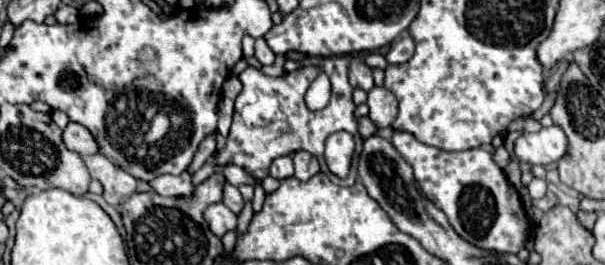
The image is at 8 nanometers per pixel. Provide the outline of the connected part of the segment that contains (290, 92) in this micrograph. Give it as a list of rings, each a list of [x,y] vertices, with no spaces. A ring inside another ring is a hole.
[[[325,57],[325,59],[319,59],[315,65],[295,69],[295,71],[285,73],[281,77],[269,77],[269,75],[261,73],[259,69],[247,67],[239,75],[239,81],[243,83],[243,91],[235,99],[235,115],[233,115],[233,125],[231,125],[231,131],[229,131],[229,137],[227,137],[227,145],[223,149],[215,151],[215,155],[213,155],[215,163],[217,165],[239,163],[241,169],[245,169],[249,175],[253,175],[255,179],[261,181],[261,179],[265,179],[269,175],[269,167],[271,167],[273,159],[305,149],[305,151],[309,151],[311,155],[315,155],[319,159],[321,171],[333,183],[337,183],[337,185],[353,185],[355,179],[357,179],[357,159],[359,159],[359,153],[361,153],[361,147],[363,147],[363,139],[357,133],[357,119],[353,115],[353,109],[355,109],[355,103],[353,103],[353,97],[351,97],[353,87],[349,85],[349,79],[347,79],[349,63],[351,63],[349,57]],[[319,73],[325,73],[331,79],[331,101],[323,111],[309,111],[305,107],[303,97],[305,97],[307,87],[311,85],[311,81]],[[263,85],[267,85],[267,95],[277,97],[279,111],[273,111],[273,115],[269,119],[263,117],[261,123],[245,123],[243,121],[243,107],[257,103],[257,91],[265,93]],[[335,131],[349,131],[353,135],[355,143],[357,143],[357,151],[355,151],[355,157],[353,157],[353,167],[351,167],[351,173],[345,179],[339,179],[339,177],[331,175],[331,171],[327,169],[325,159],[323,159],[325,139]]]

